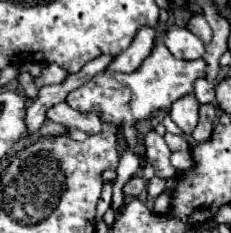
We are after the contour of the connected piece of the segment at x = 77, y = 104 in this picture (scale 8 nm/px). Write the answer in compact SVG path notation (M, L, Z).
M156 43L136 71L128 75L112 75L112 71L102 71L94 75L90 81L86 81L82 87L70 91L66 103L80 113L96 113L102 123L110 123L120 131L128 147L134 147L138 143L138 137L132 137L134 125L140 119L146 119L152 111L170 109L170 105L176 99L190 95L192 83L198 77L204 77L204 69L206 65L202 59L196 61L174 59L172 53L162 43Z

